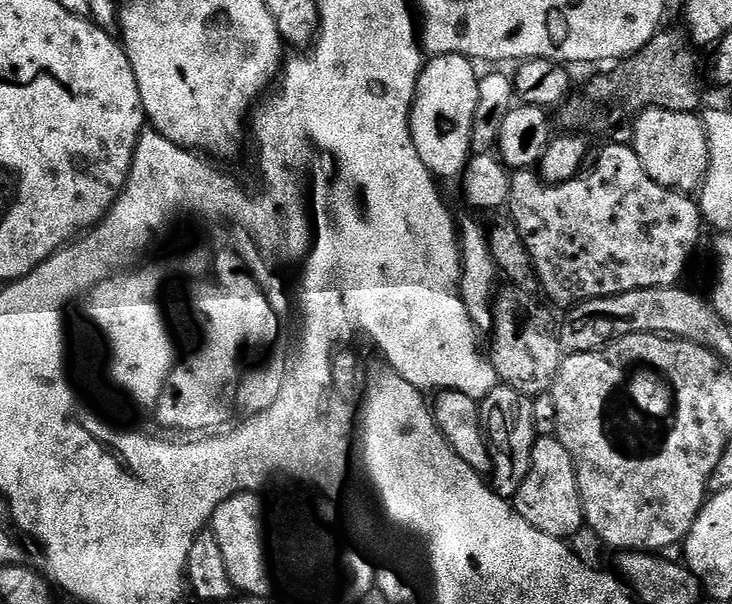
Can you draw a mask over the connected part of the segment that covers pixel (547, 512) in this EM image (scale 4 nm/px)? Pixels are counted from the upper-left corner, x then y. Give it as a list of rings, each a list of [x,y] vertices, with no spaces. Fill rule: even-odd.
[[[555,435],[541,436],[532,445],[532,454],[526,461],[526,471],[516,490],[514,507],[526,523],[542,534],[569,538],[579,528],[585,527],[584,507],[578,490],[574,462],[570,454],[566,454],[566,446],[562,446],[562,442]]]

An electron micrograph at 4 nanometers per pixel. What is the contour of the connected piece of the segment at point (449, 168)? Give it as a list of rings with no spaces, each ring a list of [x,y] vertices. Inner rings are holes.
[[[434,56],[420,70],[416,83],[416,98],[412,101],[412,141],[426,166],[433,176],[441,181],[463,177],[471,148],[471,128],[477,123],[476,107],[478,106],[478,90],[480,76],[476,72],[477,65],[466,56]]]

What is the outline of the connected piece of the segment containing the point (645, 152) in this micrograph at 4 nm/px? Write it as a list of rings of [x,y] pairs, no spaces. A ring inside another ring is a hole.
[[[648,106],[636,120],[634,147],[646,174],[673,192],[692,194],[704,183],[708,168],[708,144],[701,117],[690,112],[668,112]]]

